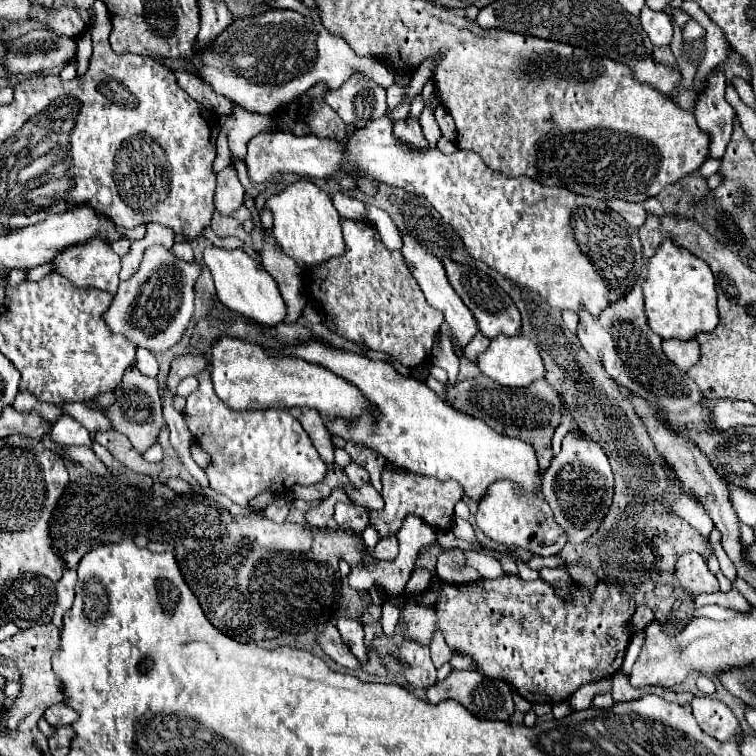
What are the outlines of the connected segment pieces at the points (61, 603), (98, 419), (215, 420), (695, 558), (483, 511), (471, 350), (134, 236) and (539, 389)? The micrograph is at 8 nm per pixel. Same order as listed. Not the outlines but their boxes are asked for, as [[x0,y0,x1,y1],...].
[[52,569,76,632],[61,403,113,435],[183,367,327,507],[675,553,719,597],[475,481,567,557],[465,333,491,361],[116,226,146,242],[445,375,563,471]]

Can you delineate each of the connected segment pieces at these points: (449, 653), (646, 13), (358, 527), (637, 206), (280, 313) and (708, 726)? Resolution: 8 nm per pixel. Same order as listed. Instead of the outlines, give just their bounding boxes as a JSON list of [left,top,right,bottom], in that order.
[[429,631,453,667],[639,7,673,47],[333,503,369,533],[615,199,645,229],[203,247,287,325],[693,697,741,741]]

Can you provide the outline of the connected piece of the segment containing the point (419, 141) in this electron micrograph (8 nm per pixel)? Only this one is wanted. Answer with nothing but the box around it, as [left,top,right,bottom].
[395,117,427,149]

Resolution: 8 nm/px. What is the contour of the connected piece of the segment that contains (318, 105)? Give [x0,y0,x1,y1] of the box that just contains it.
[273,85,355,143]

